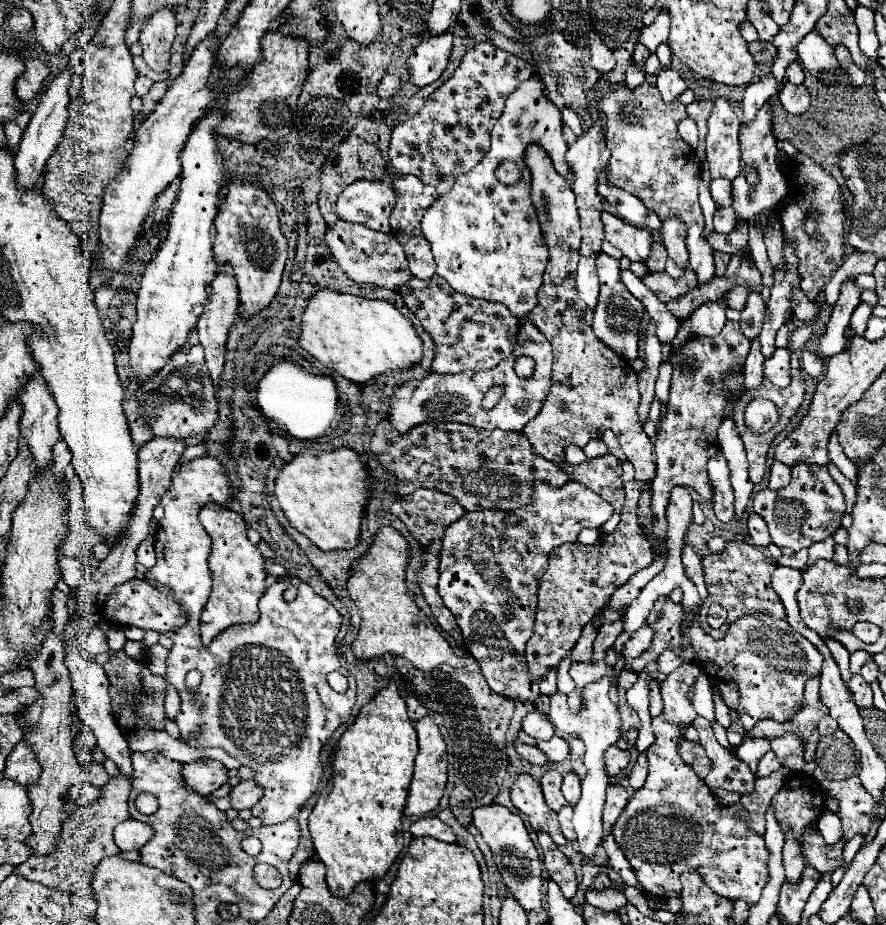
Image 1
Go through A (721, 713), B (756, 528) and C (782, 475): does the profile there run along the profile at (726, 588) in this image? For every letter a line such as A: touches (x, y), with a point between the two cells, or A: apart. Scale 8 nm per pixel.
A: apart
B: touches (755, 544)
C: apart

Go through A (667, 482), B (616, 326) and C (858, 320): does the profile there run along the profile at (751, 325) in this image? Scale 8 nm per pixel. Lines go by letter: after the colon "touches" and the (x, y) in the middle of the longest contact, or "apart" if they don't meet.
A: touches (744, 334)
B: apart
C: apart

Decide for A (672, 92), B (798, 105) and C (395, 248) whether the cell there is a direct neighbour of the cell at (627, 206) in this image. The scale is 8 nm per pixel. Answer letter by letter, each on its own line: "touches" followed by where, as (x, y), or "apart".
A: apart
B: apart
C: apart

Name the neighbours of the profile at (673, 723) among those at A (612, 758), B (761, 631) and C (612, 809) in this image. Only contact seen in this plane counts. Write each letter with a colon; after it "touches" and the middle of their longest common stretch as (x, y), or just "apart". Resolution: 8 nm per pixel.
A: apart
B: touches (687, 662)
C: touches (619, 814)

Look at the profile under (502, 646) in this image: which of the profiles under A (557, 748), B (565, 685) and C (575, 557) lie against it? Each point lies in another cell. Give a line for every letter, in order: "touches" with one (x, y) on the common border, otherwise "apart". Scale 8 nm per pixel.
A: apart
B: apart
C: touches (535, 614)

